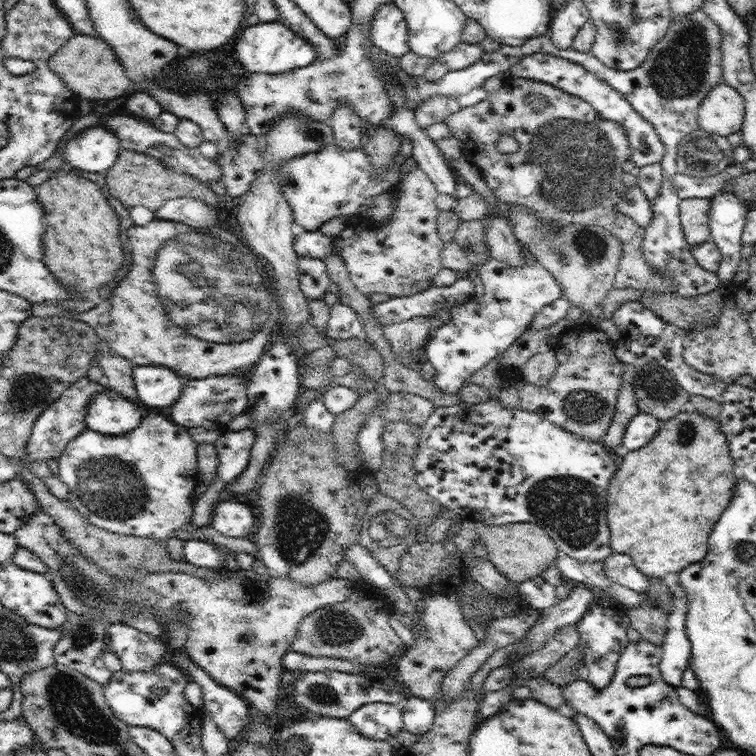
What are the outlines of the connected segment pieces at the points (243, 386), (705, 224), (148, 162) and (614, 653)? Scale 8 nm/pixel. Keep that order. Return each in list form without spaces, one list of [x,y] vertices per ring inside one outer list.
[[[249,373],[244,376],[208,376],[202,380],[188,380],[188,384],[184,384],[184,392],[181,392],[180,398],[167,411],[167,415],[188,429],[223,430],[233,418],[247,412],[248,376]]]
[[[711,197],[686,198],[679,204],[679,219],[686,238],[686,243],[692,248],[700,245],[711,237],[709,228],[709,210]]]
[[[122,149],[118,156],[118,162],[108,170],[106,186],[112,192],[112,196],[122,200],[122,204],[130,206],[130,208],[142,204],[142,206],[155,211],[162,206],[164,201],[184,196],[196,198],[215,208],[218,208],[219,202],[221,202],[221,198],[209,185],[190,175],[168,168],[164,161],[141,154],[141,152],[130,152],[128,149]]]
[[[594,604],[594,608],[585,614],[578,627],[580,642],[584,641],[588,645],[584,656],[587,686],[601,691],[612,682],[617,662],[629,644],[628,636],[623,633],[627,628],[625,616],[610,608]]]

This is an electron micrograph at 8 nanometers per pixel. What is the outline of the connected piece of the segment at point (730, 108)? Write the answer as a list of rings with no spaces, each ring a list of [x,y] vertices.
[[[722,82],[716,84],[702,100],[698,112],[699,128],[720,136],[730,136],[742,129],[745,104],[735,88]]]

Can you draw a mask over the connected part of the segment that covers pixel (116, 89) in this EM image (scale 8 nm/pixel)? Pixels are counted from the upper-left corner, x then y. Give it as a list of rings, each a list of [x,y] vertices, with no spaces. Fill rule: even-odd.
[[[76,32],[48,59],[48,66],[52,72],[60,76],[68,88],[72,88],[76,94],[88,100],[122,97],[131,83],[128,71],[119,61],[113,48],[98,36],[81,35]]]

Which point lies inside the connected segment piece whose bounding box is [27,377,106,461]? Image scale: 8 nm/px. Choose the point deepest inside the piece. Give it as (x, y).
(64, 419)

